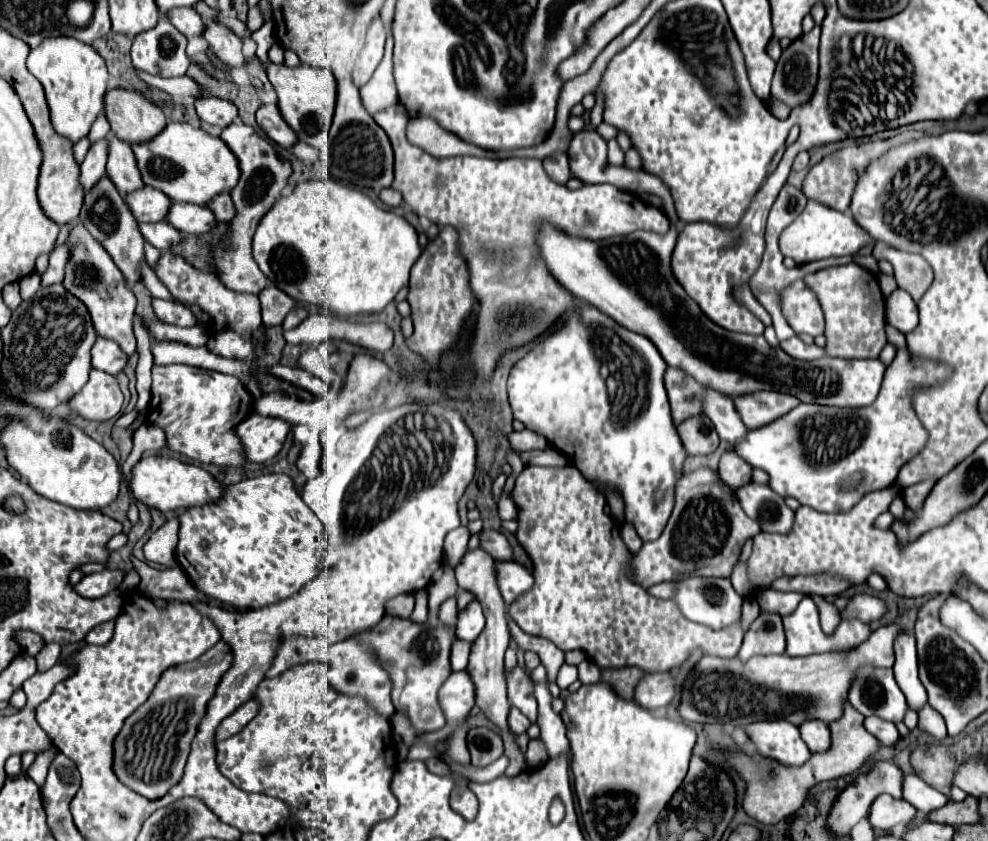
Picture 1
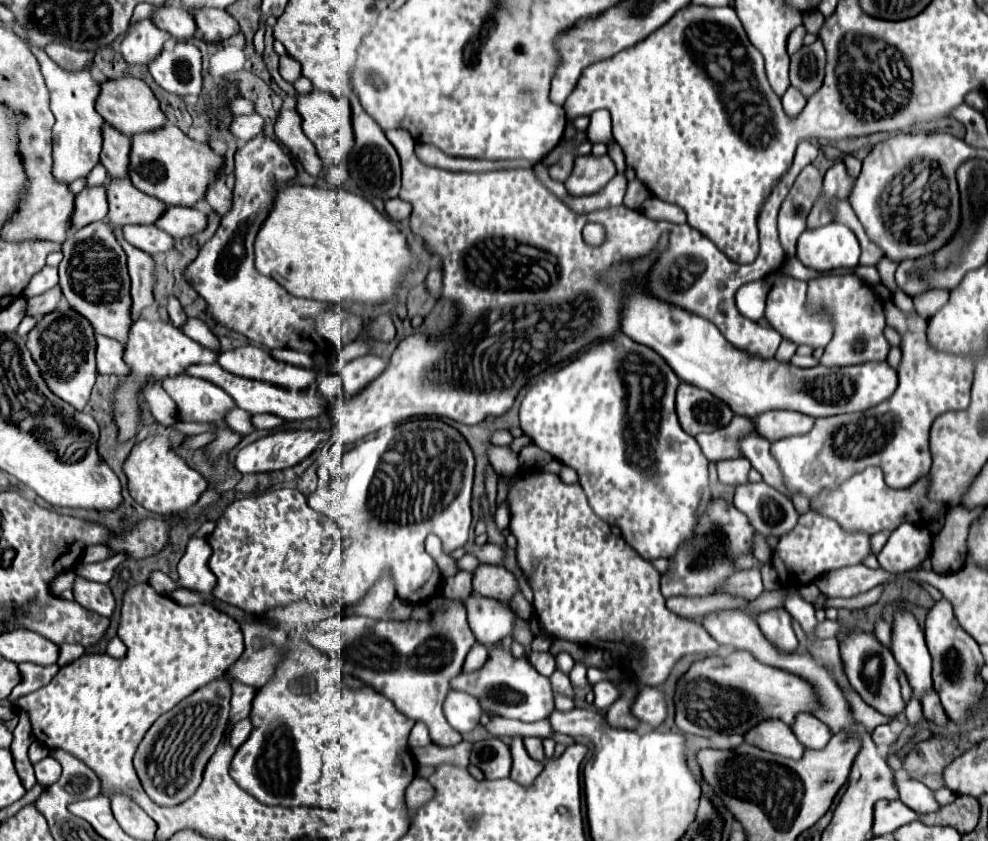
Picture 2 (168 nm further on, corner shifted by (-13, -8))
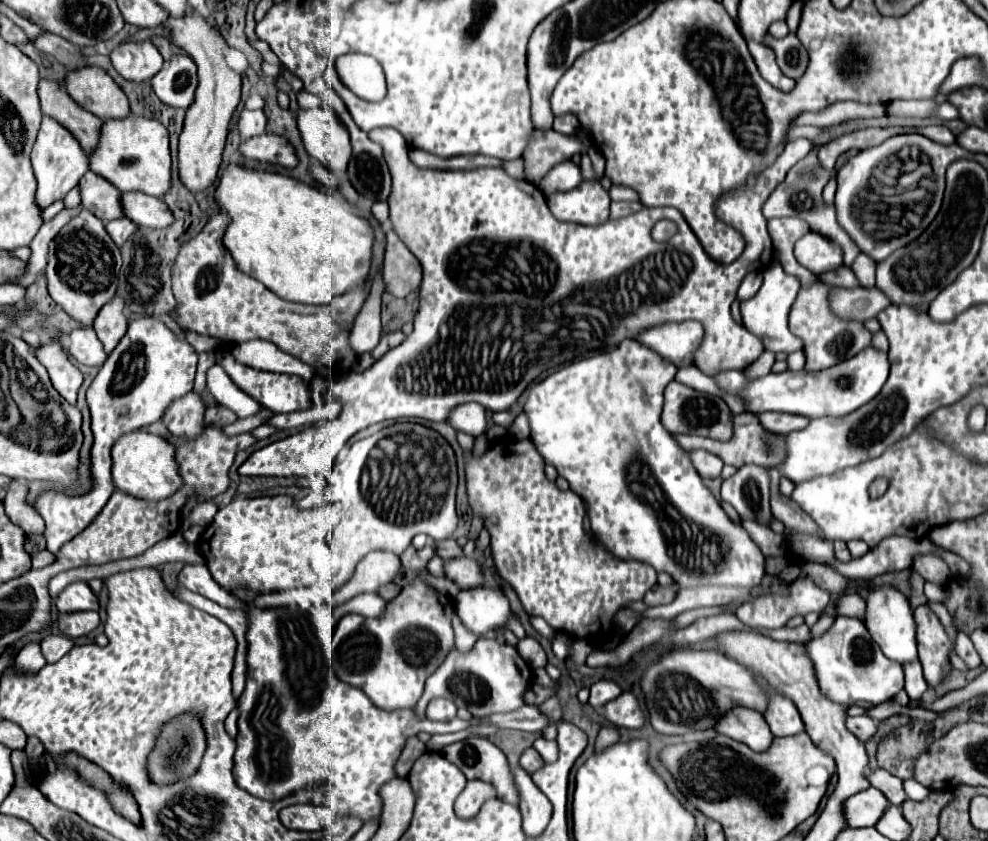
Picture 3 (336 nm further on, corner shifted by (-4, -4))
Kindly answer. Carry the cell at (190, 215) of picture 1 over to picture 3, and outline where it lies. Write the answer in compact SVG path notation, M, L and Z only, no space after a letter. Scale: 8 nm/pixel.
M122 193L122 207L124 215L140 227L164 229L174 223L174 213L158 197L142 193Z

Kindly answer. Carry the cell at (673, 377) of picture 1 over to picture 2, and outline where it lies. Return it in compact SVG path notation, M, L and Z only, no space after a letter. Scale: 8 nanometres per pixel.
M681 383L677 389L677 417L685 433L699 435L711 433L719 427L729 425L733 411L727 403L717 399L705 389L699 389L689 383Z

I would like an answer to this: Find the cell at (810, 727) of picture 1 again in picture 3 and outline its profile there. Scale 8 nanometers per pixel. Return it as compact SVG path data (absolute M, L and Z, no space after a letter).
M770 689L770 709L766 709L764 717L776 737L798 735L804 731L804 721L796 705L790 699L778 695L774 689Z

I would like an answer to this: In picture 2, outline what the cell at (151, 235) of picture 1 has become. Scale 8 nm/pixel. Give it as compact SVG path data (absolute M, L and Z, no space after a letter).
M125 225L123 227L123 237L127 243L133 247L155 255L161 251L171 251L173 247L173 237L157 229L155 225Z

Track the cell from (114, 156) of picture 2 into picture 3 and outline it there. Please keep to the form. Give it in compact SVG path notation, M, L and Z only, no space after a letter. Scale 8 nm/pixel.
M40 81L38 97L42 113L50 117L54 115L62 125L66 125L66 129L70 129L70 133L74 133L74 137L78 137L86 153L94 153L94 147L98 147L100 141L98 137L102 137L102 119L82 109L64 89L52 81Z

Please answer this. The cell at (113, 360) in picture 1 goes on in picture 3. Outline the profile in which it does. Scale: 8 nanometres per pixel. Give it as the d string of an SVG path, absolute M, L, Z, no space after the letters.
M74 329L70 333L70 353L72 357L82 363L82 365L92 365L92 367L100 367L106 361L106 351L102 341L98 339L98 335L94 333L94 329Z

